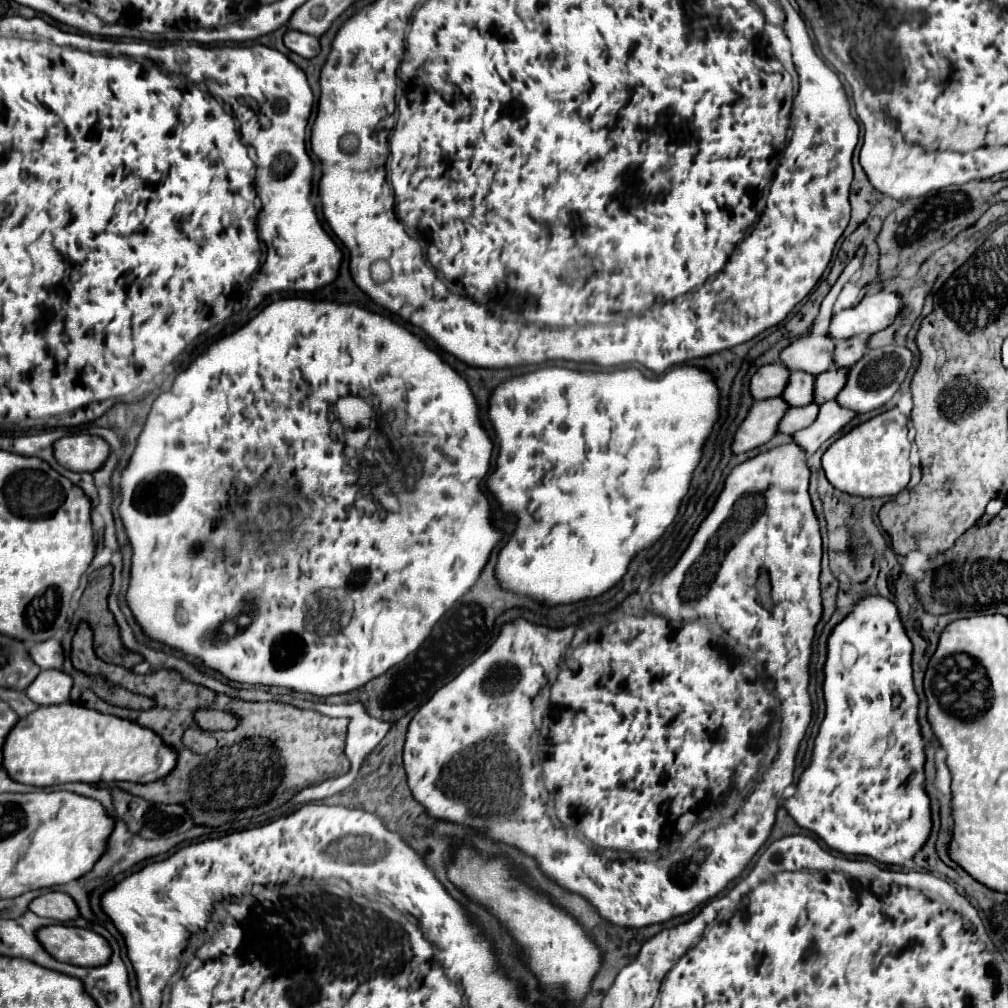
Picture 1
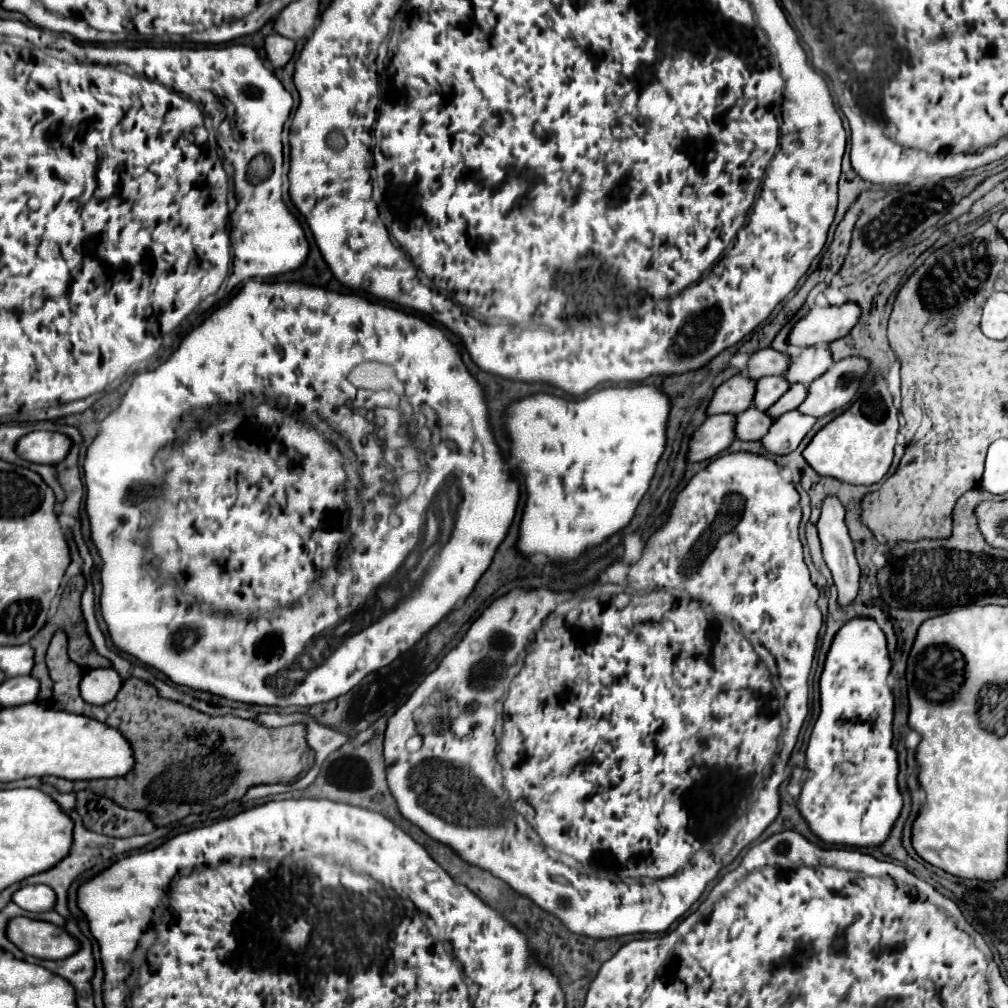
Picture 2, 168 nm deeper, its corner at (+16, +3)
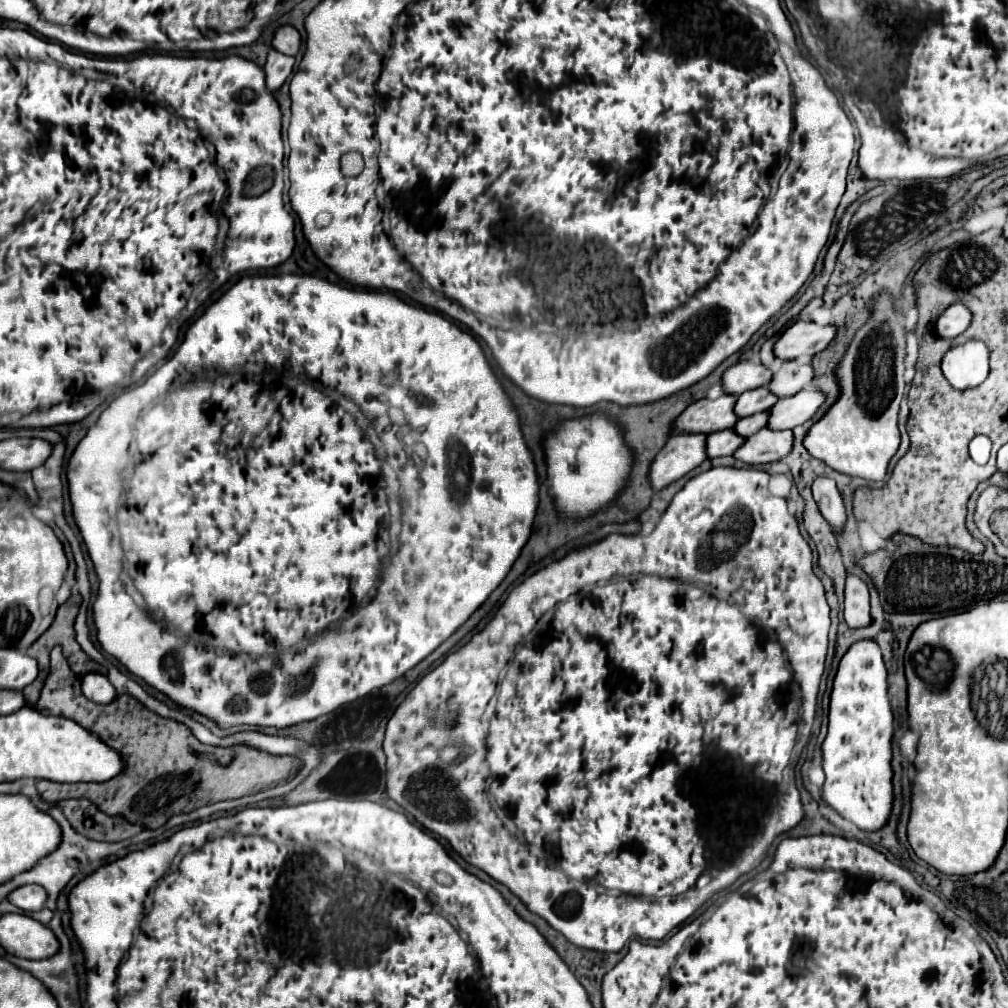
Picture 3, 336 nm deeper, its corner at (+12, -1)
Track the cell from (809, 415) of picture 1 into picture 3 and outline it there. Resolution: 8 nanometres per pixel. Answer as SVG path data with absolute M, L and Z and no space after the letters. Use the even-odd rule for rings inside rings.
M732 429L710 433L706 437L706 457L716 459L716 457L732 455L732 451L736 451L736 447L740 443L744 443L744 439L736 437L736 433L732 433Z

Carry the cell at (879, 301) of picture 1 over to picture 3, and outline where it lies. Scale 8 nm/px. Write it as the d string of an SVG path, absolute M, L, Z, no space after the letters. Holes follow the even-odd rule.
M796 321L792 327L788 327L782 337L774 345L774 355L778 359L798 359L798 357L812 357L832 341L832 329L830 325L822 327L812 321Z

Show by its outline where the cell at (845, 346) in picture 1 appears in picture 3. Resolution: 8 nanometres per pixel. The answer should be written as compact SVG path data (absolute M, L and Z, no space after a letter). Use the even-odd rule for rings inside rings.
M794 359L782 363L780 371L772 375L768 389L776 397L790 397L810 383L812 383L812 367L808 365L808 359Z

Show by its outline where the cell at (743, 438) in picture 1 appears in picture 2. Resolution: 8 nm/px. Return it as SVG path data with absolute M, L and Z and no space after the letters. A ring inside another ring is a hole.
M724 413L724 415L712 415L700 425L690 441L688 461L704 461L710 459L724 449L730 447L730 443L736 439L736 415Z

